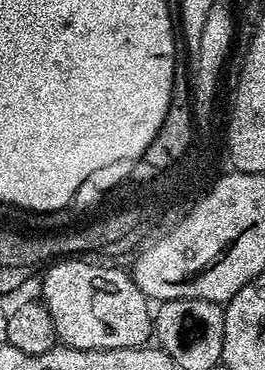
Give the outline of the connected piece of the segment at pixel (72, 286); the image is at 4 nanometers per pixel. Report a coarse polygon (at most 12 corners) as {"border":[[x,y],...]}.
{"border":[[71,256],[41,301],[62,345],[133,348],[152,303],[125,272]]}

